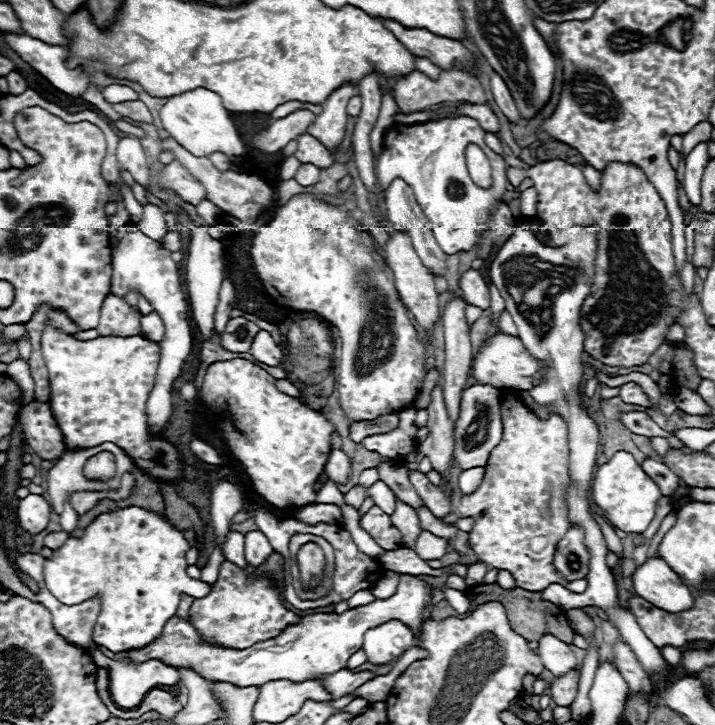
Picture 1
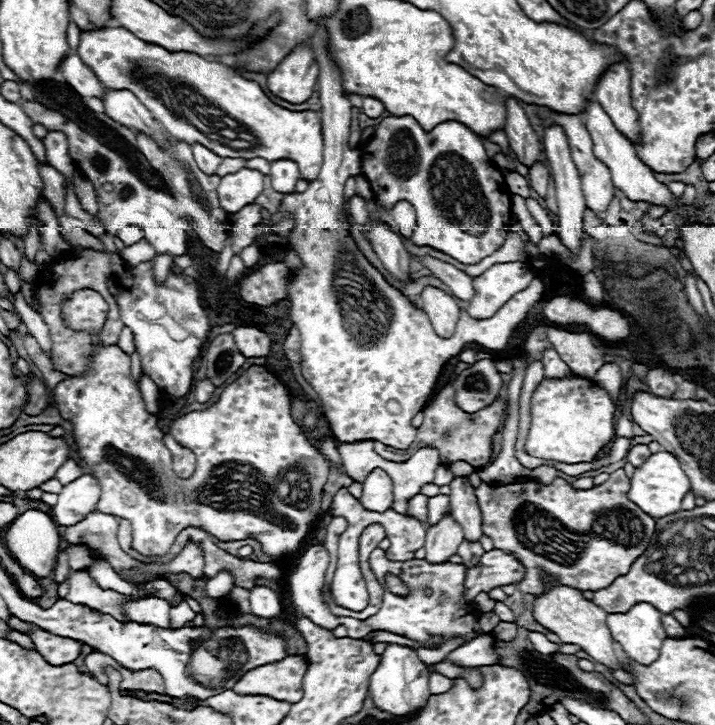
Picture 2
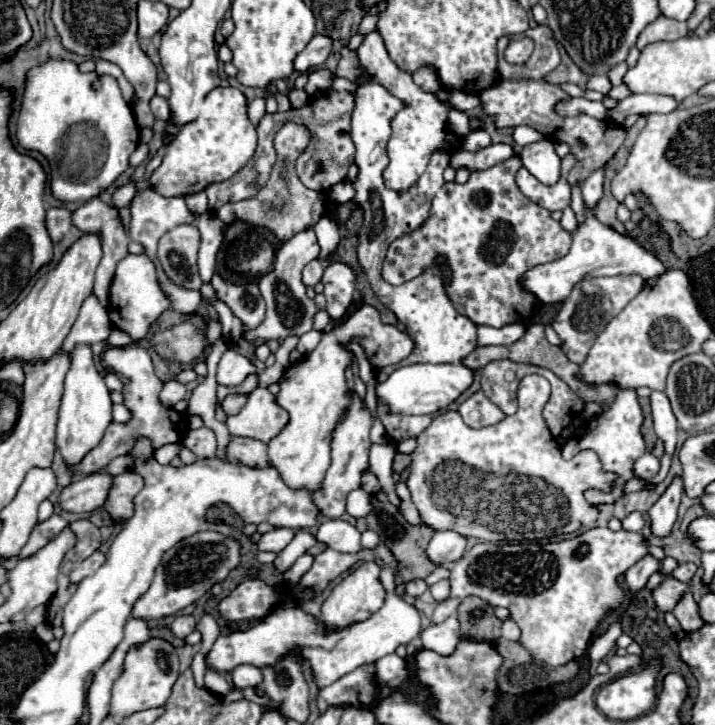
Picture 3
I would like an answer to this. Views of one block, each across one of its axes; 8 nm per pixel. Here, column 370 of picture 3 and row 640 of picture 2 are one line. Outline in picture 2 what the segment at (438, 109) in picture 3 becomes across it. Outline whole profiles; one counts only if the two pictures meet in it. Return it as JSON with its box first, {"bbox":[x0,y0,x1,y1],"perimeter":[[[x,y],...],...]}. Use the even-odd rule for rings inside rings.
{"bbox":[28,626,82,666],"perimeter":[[[34,626],[28,636],[32,638],[36,650],[44,656],[44,660],[48,660],[50,664],[56,664],[56,666],[74,662],[82,650],[82,642],[74,642],[72,638],[64,638],[64,636],[52,634],[52,632],[44,632],[38,626]]]}

